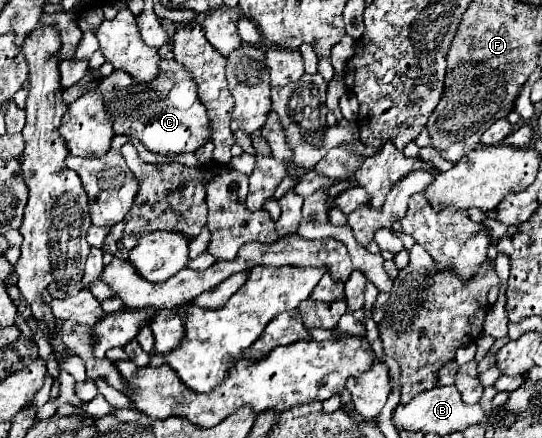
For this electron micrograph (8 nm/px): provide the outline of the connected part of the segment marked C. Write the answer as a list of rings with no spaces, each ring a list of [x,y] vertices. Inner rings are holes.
[[[161,59],[161,75],[149,83],[139,83],[131,75],[115,71],[99,83],[97,91],[105,95],[105,105],[109,115],[113,115],[115,131],[139,139],[149,151],[189,153],[211,139],[207,109],[199,101],[195,83],[181,63]]]

